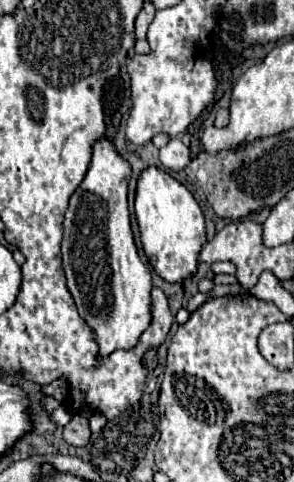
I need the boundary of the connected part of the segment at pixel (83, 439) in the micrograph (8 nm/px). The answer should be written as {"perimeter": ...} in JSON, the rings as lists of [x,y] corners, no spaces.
{"perimeter":[[[75,415],[65,427],[63,427],[63,439],[73,445],[73,447],[85,447],[91,439],[91,431],[89,431],[89,423],[85,417]]]}

